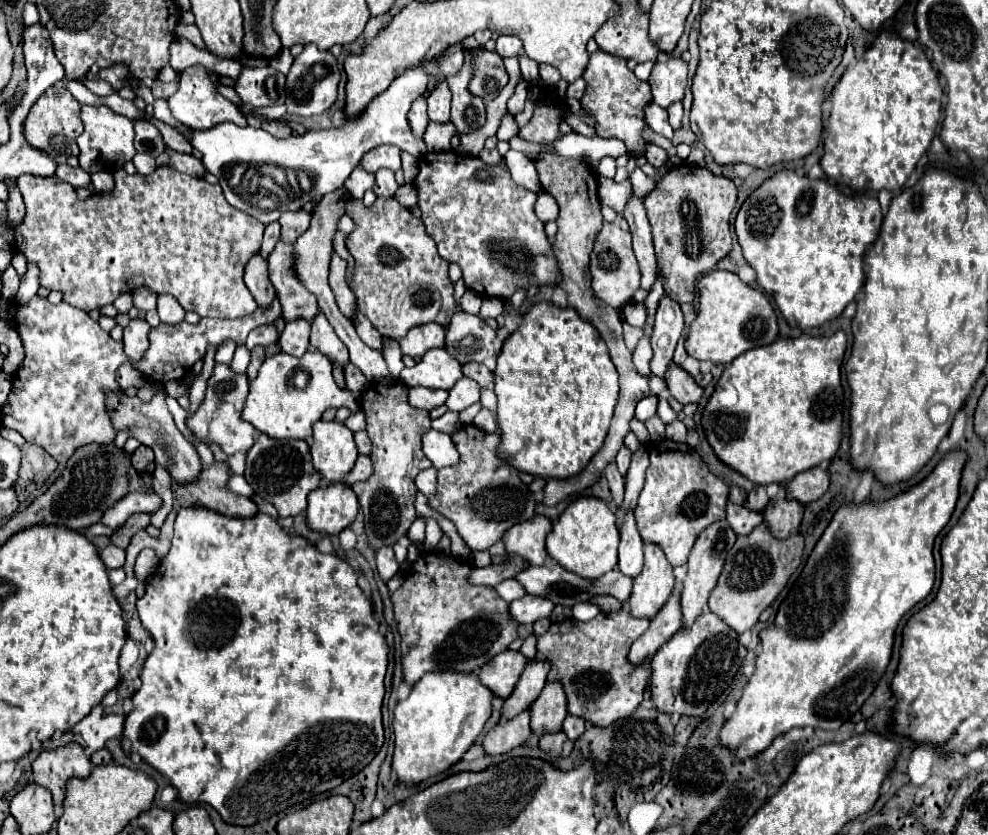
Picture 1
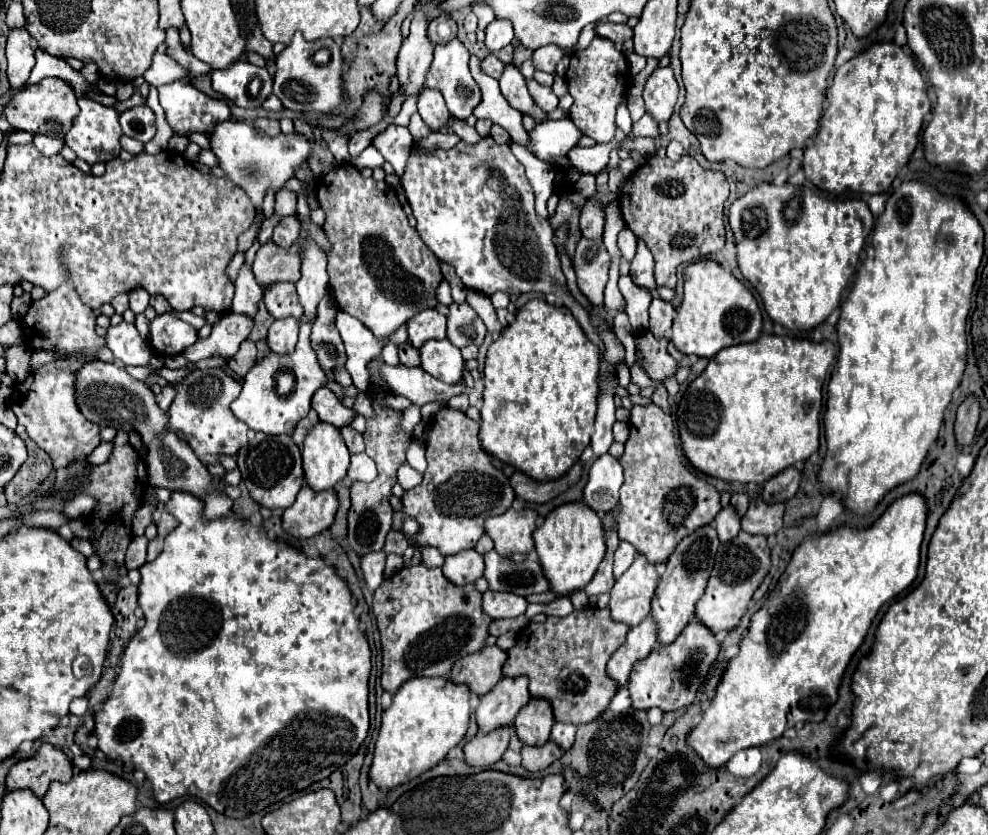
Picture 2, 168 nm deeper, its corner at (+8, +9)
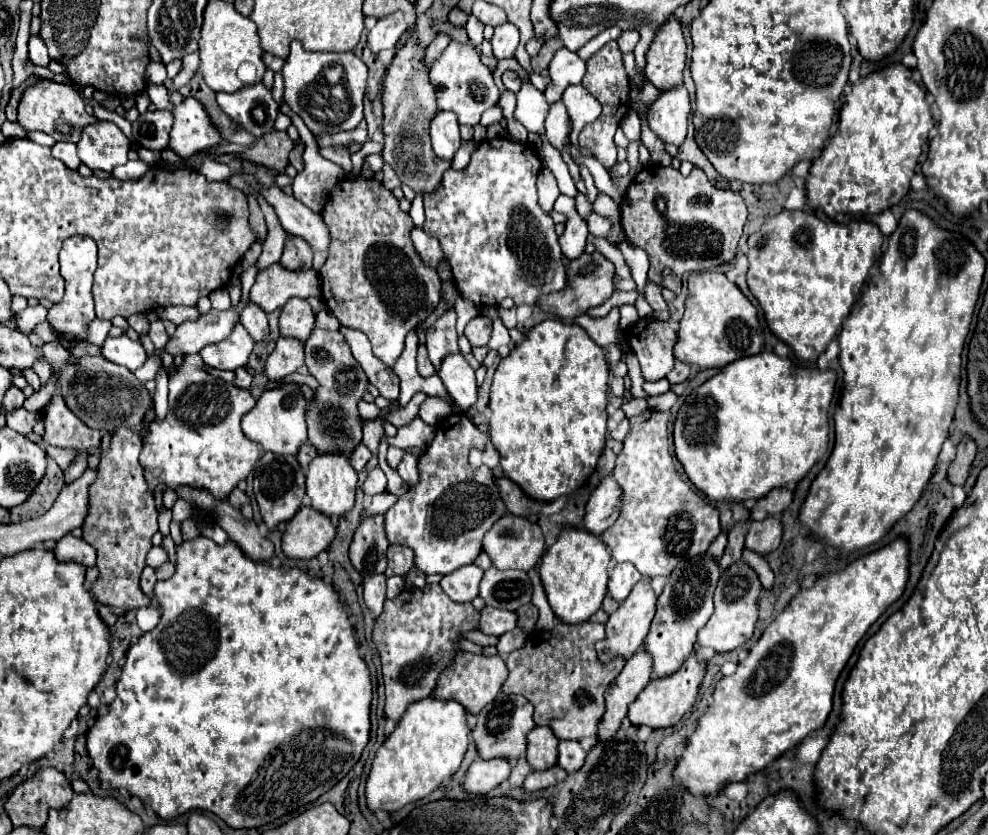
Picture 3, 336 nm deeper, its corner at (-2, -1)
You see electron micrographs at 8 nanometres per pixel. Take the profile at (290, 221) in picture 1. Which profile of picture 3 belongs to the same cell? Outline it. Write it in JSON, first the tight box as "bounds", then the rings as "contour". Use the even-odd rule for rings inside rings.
{"bounds":[279,236,313,270],"contour":[[[293,236],[291,242],[285,244],[285,252],[279,264],[287,270],[309,270],[313,264],[313,250],[303,238]]]}

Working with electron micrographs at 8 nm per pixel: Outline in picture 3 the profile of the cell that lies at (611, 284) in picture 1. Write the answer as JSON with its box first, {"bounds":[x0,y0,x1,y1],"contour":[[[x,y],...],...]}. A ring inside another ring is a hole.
{"bounds":[537,252,615,318],"contour":[[[599,252],[581,254],[579,258],[571,260],[569,266],[565,268],[565,278],[567,278],[565,288],[561,292],[539,296],[537,306],[543,312],[557,314],[559,318],[575,318],[575,316],[587,312],[589,308],[603,304],[613,294],[613,284],[611,284],[613,274],[615,274],[615,266],[603,254],[599,254]]]}

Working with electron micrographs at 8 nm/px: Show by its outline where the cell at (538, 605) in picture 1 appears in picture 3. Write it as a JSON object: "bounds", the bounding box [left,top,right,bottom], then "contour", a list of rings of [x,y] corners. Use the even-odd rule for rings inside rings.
{"bounds":[479,608,515,636],"contour":[[[483,608],[479,618],[479,630],[483,634],[501,636],[515,628],[515,612],[507,612],[501,608]]]}

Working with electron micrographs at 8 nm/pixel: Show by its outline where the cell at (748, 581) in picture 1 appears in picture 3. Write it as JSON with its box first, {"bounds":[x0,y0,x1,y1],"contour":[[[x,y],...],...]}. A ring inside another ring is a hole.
{"bounds":[697,564,761,654],"contour":[[[733,564],[731,568],[727,568],[727,572],[721,574],[717,590],[715,590],[715,612],[709,618],[709,622],[699,630],[697,636],[697,644],[699,646],[709,646],[715,652],[723,654],[723,652],[731,652],[739,646],[743,646],[755,630],[755,622],[757,622],[757,598],[761,592],[761,582],[757,578],[757,574],[745,564]]]}

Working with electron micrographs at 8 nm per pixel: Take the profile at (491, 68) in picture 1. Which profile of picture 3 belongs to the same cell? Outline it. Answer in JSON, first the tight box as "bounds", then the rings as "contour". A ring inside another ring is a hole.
{"bounds":[503,70,521,92],"contour":[[[507,70],[507,72],[503,74],[503,84],[505,84],[505,88],[511,90],[511,92],[519,92],[519,88],[521,88],[521,80],[519,80],[517,72],[511,72],[511,70]]]}

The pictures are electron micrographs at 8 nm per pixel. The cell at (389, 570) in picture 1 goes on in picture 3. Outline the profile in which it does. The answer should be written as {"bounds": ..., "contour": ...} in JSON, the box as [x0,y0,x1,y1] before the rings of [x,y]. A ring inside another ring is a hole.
{"bounds":[363,576,385,618],"contour":[[[369,576],[363,582],[363,600],[367,604],[367,608],[371,610],[371,614],[377,618],[383,610],[383,602],[385,602],[385,576]]]}

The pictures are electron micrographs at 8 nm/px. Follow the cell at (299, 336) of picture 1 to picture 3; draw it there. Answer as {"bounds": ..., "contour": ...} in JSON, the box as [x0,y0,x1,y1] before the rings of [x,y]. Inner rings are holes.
{"bounds":[265,338,303,382],"contour":[[[279,338],[275,350],[265,360],[265,374],[271,382],[275,382],[275,380],[281,380],[281,378],[297,372],[301,366],[303,366],[303,344],[295,338]]]}

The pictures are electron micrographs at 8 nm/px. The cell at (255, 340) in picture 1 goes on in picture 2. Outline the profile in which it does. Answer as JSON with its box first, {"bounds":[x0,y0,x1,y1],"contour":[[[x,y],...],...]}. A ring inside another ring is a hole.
{"bounds":[183,312,253,362],"contour":[[[227,312],[223,314],[221,322],[213,326],[211,336],[207,340],[197,340],[193,346],[189,346],[189,350],[183,352],[183,356],[189,362],[197,362],[201,358],[209,358],[215,354],[231,358],[237,352],[239,344],[247,340],[251,330],[253,330],[253,318],[245,314]]]}

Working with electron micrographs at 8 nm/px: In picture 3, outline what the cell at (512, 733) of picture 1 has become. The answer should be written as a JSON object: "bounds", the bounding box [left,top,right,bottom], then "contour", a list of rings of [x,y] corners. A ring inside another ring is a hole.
{"bounds":[463,758,509,794],"contour":[[[495,758],[495,760],[475,760],[467,774],[465,774],[465,782],[463,782],[463,790],[469,794],[487,794],[491,792],[495,786],[499,786],[503,780],[509,778],[509,762],[503,758]]]}

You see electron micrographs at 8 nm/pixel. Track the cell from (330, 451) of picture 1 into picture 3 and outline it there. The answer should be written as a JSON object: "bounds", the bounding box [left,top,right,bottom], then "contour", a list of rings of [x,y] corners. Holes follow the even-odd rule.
{"bounds":[307,454,357,522],"contour":[[[319,454],[315,460],[311,460],[307,472],[307,498],[309,506],[325,516],[329,516],[333,522],[339,520],[345,512],[349,512],[355,504],[355,490],[357,490],[357,472],[351,468],[349,460],[339,454]]]}

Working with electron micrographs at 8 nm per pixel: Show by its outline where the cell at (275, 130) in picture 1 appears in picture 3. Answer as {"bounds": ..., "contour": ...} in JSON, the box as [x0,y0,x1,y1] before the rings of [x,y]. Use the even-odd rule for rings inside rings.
{"bounds":[245,132,293,172],"contour":[[[269,132],[267,136],[261,136],[255,140],[255,144],[245,152],[247,160],[255,160],[257,164],[263,164],[265,168],[283,172],[289,164],[287,156],[293,148],[293,140],[287,136],[287,132]]]}

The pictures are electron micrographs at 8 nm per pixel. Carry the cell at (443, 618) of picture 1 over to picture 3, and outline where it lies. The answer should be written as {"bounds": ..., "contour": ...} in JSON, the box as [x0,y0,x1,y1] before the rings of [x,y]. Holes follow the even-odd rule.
{"bounds":[373,584,479,722],"contour":[[[431,584],[425,588],[403,590],[395,600],[385,600],[385,608],[373,626],[373,644],[379,650],[385,684],[385,716],[397,722],[411,702],[427,698],[439,672],[459,652],[457,642],[461,632],[477,630],[479,612],[471,602],[457,604],[439,588]]]}

